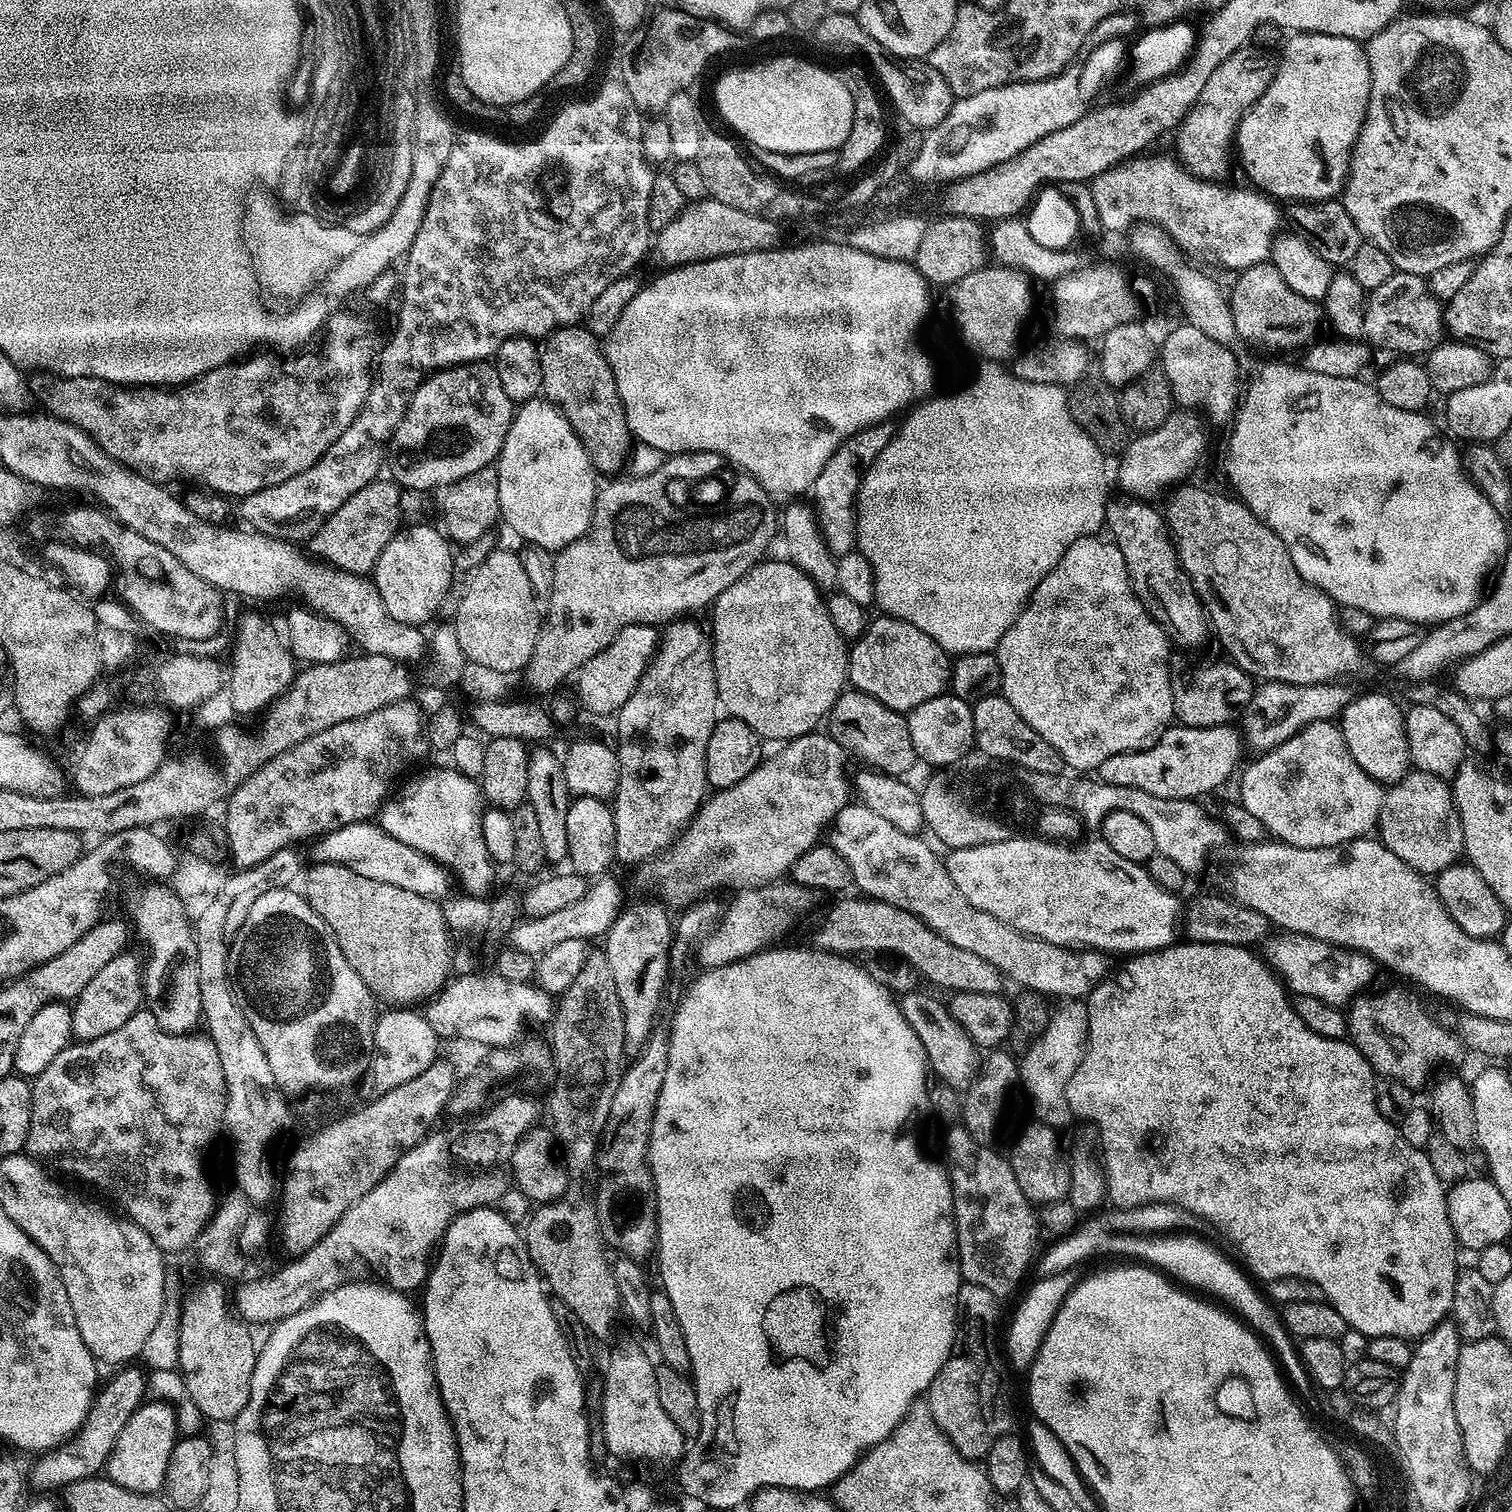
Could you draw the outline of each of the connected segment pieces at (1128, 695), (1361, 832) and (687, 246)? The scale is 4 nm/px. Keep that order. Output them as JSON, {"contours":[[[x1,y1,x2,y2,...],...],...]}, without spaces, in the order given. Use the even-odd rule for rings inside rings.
{"contours":[[[1099,535,1083,536,1078,538,1078,542,1069,546,1066,554,1062,554,1058,566,1054,566,1054,570,1050,570,1050,574,1046,574,1046,578,1038,582,1038,586,1033,590,1032,597,1028,599,1024,609,1020,611,1014,626,1010,626,1006,634,1002,634,1002,638,994,649,994,655,1000,667,1002,695,1008,699,1010,706,1014,706,1014,710,1018,710,1018,714,1022,714,1022,718,1026,718,1026,722,1034,731,1042,734,1042,738,1046,738,1046,742,1050,742,1050,746,1058,750,1065,765,1069,769,1077,768,1080,771,1077,773,1080,774,1091,773,1088,772,1091,768,1092,771,1099,769,1100,764,1106,762,1106,758,1114,758,1114,754,1137,752,1155,744,1174,720,1173,673,1168,672,1169,638,1164,633,1163,626,1147,612,1143,602,1136,596,1136,591,1132,589,1132,580,1128,577,1122,550,1118,550,1118,546,1111,539,1100,539]],[[1319,720,1307,724,1286,742,1255,758,1257,760,1244,773,1239,773,1238,800,1279,843,1299,848,1329,848,1367,837,1371,833,1368,831,1371,828,1373,831,1379,825,1385,785,1366,774,1366,770,1354,762,1354,754,1350,754,1346,746,1346,738,1340,733,1339,723]],[[699,199,685,206,664,229,654,236,654,254,669,269,697,264,719,256,737,256,743,252,767,252,779,245,781,225,760,212,734,210,726,202]]]}

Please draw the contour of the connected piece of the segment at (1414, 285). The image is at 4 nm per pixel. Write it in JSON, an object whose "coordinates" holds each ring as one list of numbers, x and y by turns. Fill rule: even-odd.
{"coordinates":[[1393,271,1392,276,1386,278,1386,282,1367,293,1362,336,1369,345,1377,344,1380,348,1390,348,1398,352,1394,354,1427,354,1442,340,1441,301,1428,291,1425,277]]}

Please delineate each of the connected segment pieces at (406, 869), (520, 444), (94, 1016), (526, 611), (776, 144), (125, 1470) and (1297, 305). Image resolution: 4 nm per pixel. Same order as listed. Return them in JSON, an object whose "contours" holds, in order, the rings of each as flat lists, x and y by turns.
{"contours":[[[376,822,342,826,311,841,310,848,312,848,312,858,310,858,312,864,346,866,354,870,354,874,362,874,362,878,374,878,374,882,402,886,404,890,414,890,416,894,423,896,444,898,450,892,448,891,450,874,443,865,437,864,426,854,414,850,414,846,398,842,398,838,385,832]],[[537,398,534,400,525,400,515,409,512,417,512,425,504,439,504,445,500,451,498,459,495,461,494,467,498,474,498,502,500,503,500,515,503,523,508,523,518,535,524,540,529,540,532,544,537,544,540,548,552,548,551,550,559,550,566,547,570,542,574,542,579,536,583,536,592,524,592,511,596,505,596,494,598,491,597,473,594,471,586,450,582,446,582,442,578,438,578,434,570,426,570,422,560,413,556,405,551,404,547,398]],[[123,952,98,970,72,1004,72,1035,78,1042,93,1041,124,1025,141,1007,142,972,139,961]],[[495,550,476,568,462,594,454,627,464,660,507,674,519,673,534,652,542,623,523,562,512,552]],[[780,56,753,68,736,68,716,84,716,108,720,116,747,143,756,143,776,152,810,152,838,149,850,133,854,118,854,102,843,79,808,60,796,56]],[[144,1402,122,1426,118,1442,106,1465,107,1479,128,1491,159,1493,164,1486,166,1462,170,1462,170,1450,178,1439,177,1422,173,1409,163,1402]],[[1255,264,1243,269,1237,276,1240,277,1237,278,1232,292,1230,288,1230,303,1236,334,1241,341,1244,339,1248,344,1257,344,1258,347,1269,348,1272,352,1292,352,1295,348,1307,349,1317,339,1316,331,1320,328,1320,320,1322,324,1321,305,1315,300,1304,298,1295,290,1290,290,1290,286,1286,286,1286,278,1278,274,1273,264]]]}

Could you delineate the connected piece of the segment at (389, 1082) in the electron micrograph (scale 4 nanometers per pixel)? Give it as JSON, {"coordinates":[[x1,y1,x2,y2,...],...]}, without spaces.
{"coordinates":[[396,1006,388,1013,381,1015,376,1021,376,1051,374,1053,374,1073,381,1089,402,1086,402,1082,410,1082,410,1078,418,1078,422,1070,426,1070,438,1059,436,1031,430,1026,427,1015,418,1013,408,1006]]}

